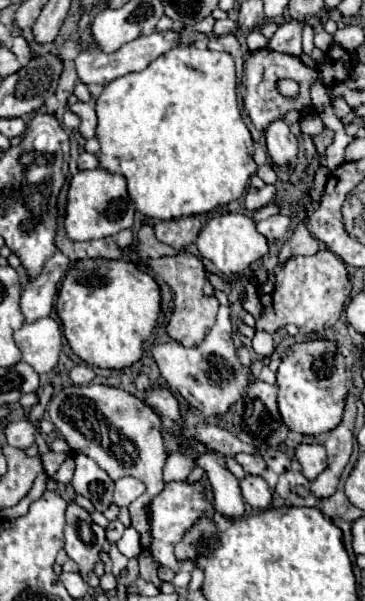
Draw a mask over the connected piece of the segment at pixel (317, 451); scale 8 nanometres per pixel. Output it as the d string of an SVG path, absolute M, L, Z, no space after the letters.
M304 443L298 445L296 447L296 459L302 465L302 475L310 481L312 481L312 477L318 477L328 465L326 451L322 445L304 445Z

